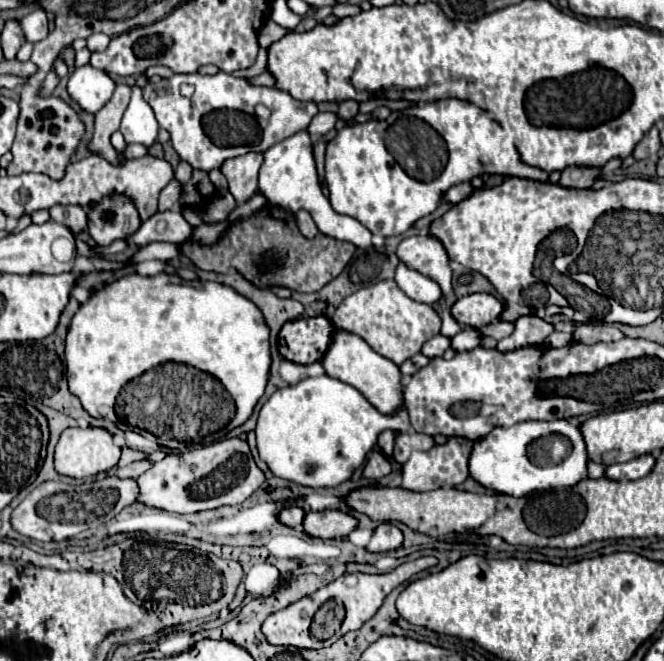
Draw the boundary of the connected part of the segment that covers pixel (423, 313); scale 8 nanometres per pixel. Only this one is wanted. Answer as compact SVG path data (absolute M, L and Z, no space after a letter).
M379 281L379 285L359 289L359 293L353 293L343 305L339 305L331 321L337 329L365 339L373 351L391 359L395 365L401 365L419 353L423 343L435 337L441 329L441 319L433 307L409 299L395 281Z

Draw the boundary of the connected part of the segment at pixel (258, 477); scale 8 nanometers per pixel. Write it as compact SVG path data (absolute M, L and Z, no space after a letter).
M225 439L225 441L217 441L213 445L195 447L185 453L169 453L165 459L153 463L151 469L147 469L135 481L139 487L137 501L143 503L145 507L157 507L157 509L173 511L173 513L197 513L197 511L205 511L205 509L217 509L223 505L243 503L251 493L255 493L261 487L261 483L265 481L265 475L255 465L251 451L249 451L249 445L245 441Z

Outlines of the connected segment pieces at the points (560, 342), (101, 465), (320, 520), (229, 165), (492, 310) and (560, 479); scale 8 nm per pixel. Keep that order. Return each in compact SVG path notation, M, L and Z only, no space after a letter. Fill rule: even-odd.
M553 331L549 337L547 337L547 341L545 341L545 345L547 347L563 347L563 345L569 345L573 341L573 337L571 337L571 333L561 333L561 331Z
M101 427L65 429L55 447L55 469L61 475L73 477L73 479L83 479L83 477L91 477L91 475L113 469L119 463L119 455L121 455L121 449L113 443L111 433Z
M321 511L307 513L303 519L303 531L311 537L321 539L341 539L347 537L357 527L357 519L345 511Z
M247 153L247 157L235 157L225 161L221 171L227 177L229 193L235 197L237 203L245 203L257 191L257 173L263 163L263 155Z
M471 293L457 299L457 303L451 307L451 313L461 327L483 327L499 321L503 301L491 293Z
M557 419L557 421L523 421L513 427L495 427L483 441L477 441L471 451L471 461L469 461L469 471L475 481L479 481L483 487L513 495L513 497L523 497L531 491L541 491L541 489L557 489L557 487L571 487L577 485L581 479L587 479L587 449L583 435L577 425ZM559 433L569 439L571 449L567 457L555 465L535 465L529 461L529 445L535 439L541 439L545 435Z

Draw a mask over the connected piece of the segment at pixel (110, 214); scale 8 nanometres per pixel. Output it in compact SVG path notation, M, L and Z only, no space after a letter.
M117 193L91 205L87 231L97 245L109 245L117 239L127 239L139 229L139 225L141 221L135 205Z

